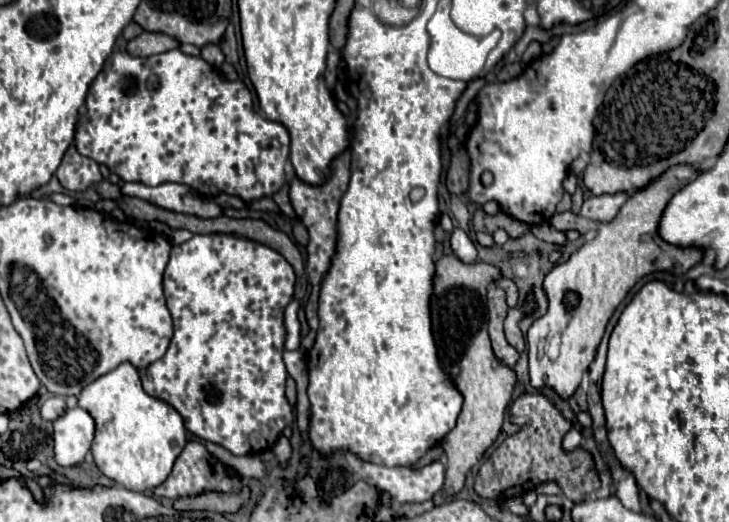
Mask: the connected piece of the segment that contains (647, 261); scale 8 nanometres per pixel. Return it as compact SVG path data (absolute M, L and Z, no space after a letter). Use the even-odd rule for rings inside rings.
M692 165L670 167L646 189L628 197L612 223L596 223L596 237L586 241L566 263L558 263L546 275L544 291L548 295L548 313L528 329L532 387L550 385L560 397L570 397L578 389L582 373L592 363L606 325L626 293L648 273L674 271L682 275L702 261L704 251L700 247L670 245L658 231L668 201L698 175L700 169ZM566 291L580 293L580 305L576 309L564 309L562 297Z

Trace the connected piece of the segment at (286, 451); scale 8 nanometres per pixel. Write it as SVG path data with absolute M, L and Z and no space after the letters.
M282 435L282 437L278 439L278 443L274 445L272 451L274 451L274 455L278 457L278 461L280 461L282 465L286 465L286 461L290 459L290 453L292 453L292 449L290 449L290 441Z

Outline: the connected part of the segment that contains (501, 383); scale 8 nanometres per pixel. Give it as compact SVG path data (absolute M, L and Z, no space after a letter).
M444 255L436 261L434 291L430 299L432 335L444 373L448 373L448 377L464 397L456 427L442 441L442 449L448 459L446 481L442 491L438 493L442 499L450 499L452 495L462 491L466 473L484 457L486 449L496 441L504 421L504 411L516 383L514 371L504 367L494 357L488 339L486 285L498 277L500 271L486 263L466 265L454 255Z

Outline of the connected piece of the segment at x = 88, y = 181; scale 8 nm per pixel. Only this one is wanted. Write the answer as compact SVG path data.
M74 145L66 151L66 155L56 171L56 177L58 177L60 185L68 191L86 191L90 185L94 185L102 179L98 163L88 157L82 157L74 149Z

